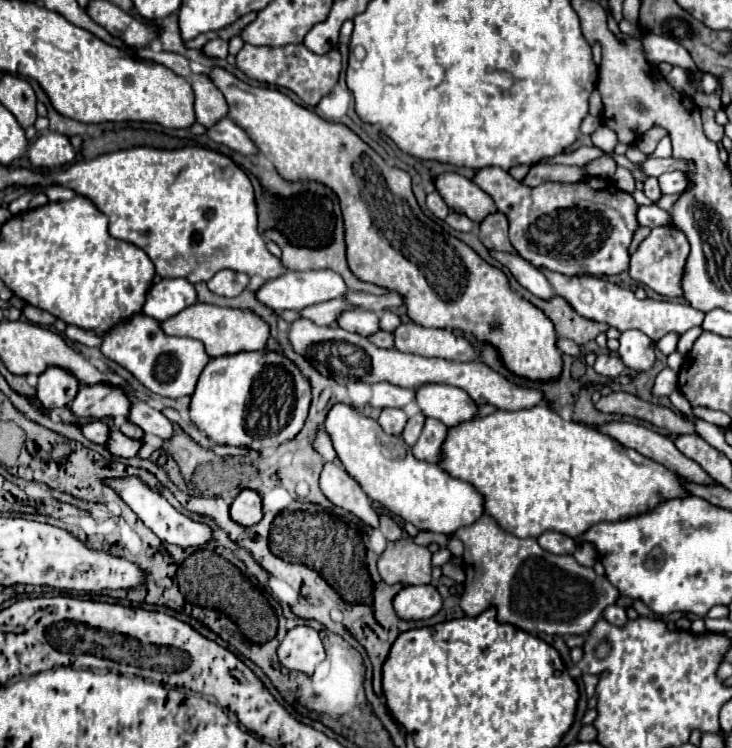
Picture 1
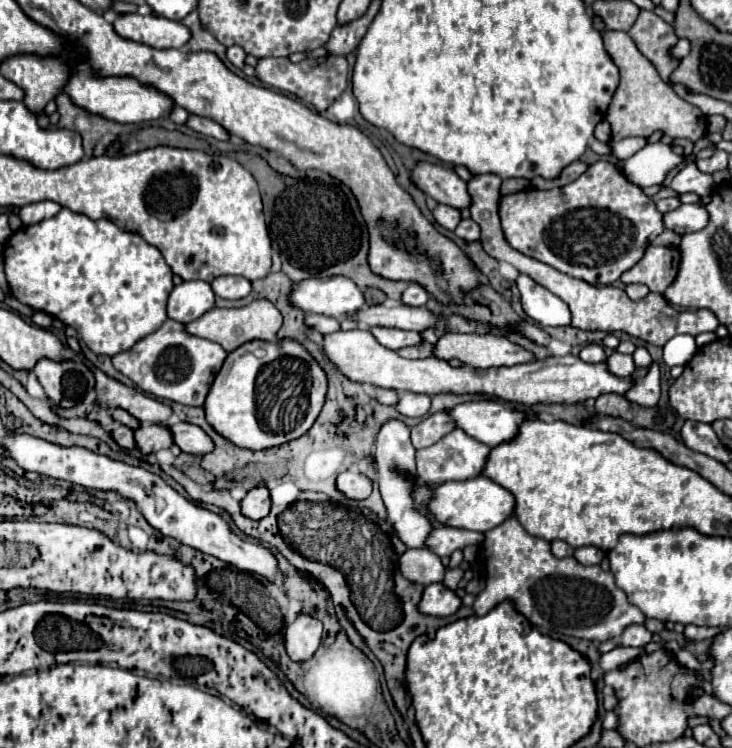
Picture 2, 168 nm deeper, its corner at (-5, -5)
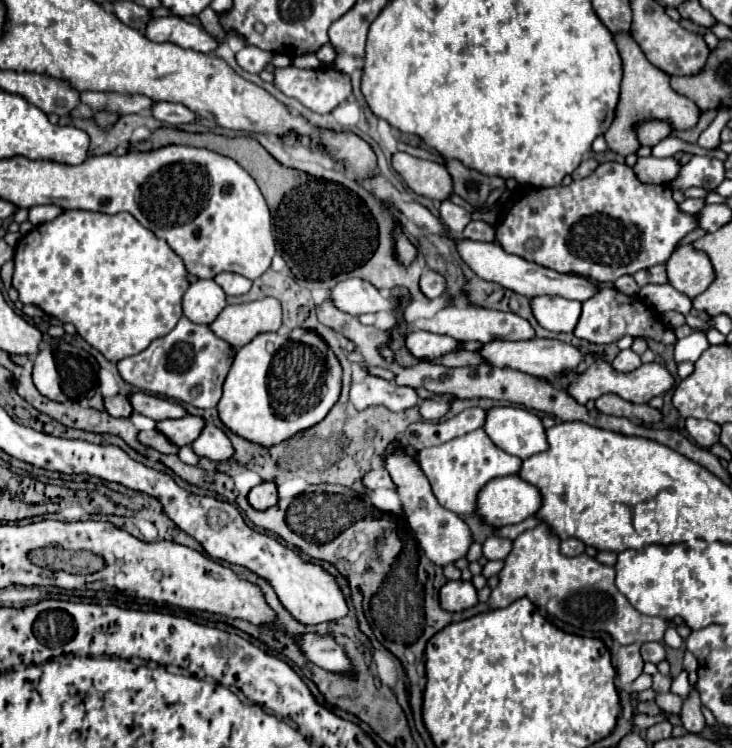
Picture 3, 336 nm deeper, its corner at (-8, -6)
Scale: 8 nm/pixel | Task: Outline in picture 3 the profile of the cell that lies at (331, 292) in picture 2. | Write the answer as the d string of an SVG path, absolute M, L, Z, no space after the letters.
M346 279L336 283L330 289L332 305L350 315L362 313L378 313L386 309L394 309L398 305L396 299L386 299L372 283L364 279Z

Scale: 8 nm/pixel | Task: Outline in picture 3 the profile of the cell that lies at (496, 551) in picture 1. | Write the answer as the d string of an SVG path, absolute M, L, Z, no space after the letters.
M540 523L512 541L512 551L504 559L504 567L498 573L500 581L490 593L488 607L500 609L518 597L528 597L542 615L550 615L588 633L608 633L620 645L662 641L668 623L660 617L638 613L618 591L612 575L614 567L602 565L586 553L572 559L560 555L560 539L548 533L548 525Z

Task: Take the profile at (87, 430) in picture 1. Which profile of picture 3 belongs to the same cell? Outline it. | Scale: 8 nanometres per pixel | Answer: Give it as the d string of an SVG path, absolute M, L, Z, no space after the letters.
M152 429L152 431L140 431L140 433L138 433L138 441L140 441L142 445L146 445L146 447L152 447L152 449L160 451L160 453L178 453L178 447L172 445L172 443L170 443L162 433L158 433L156 429Z

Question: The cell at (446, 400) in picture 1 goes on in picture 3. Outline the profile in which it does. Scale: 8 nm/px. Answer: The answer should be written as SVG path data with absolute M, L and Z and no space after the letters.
M524 407L488 409L482 429L496 447L520 459L548 449L540 417Z

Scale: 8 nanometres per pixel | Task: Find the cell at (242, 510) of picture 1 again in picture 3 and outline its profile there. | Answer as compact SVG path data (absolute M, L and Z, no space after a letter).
M260 483L256 485L250 493L248 493L248 501L252 507L256 507L258 511L266 511L270 507L274 507L278 503L278 495L276 495L276 485L274 483Z

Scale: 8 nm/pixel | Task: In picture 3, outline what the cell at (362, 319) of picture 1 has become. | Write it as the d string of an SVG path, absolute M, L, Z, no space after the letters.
M428 331L406 333L406 347L418 359L436 359L442 353L454 351L456 345L458 345L458 341L448 335L436 335L436 333L428 333Z

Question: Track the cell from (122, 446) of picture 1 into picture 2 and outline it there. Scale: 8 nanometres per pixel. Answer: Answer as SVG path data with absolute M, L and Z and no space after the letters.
M151 424L151 426L139 426L135 430L135 440L137 448L143 454L153 454L161 448L171 448L173 434L171 428L165 424Z

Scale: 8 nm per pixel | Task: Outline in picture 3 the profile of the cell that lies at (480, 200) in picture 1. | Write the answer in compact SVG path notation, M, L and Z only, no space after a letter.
M396 153L392 157L392 167L402 175L406 185L428 199L446 201L452 195L452 175L440 163L416 159L408 153Z

